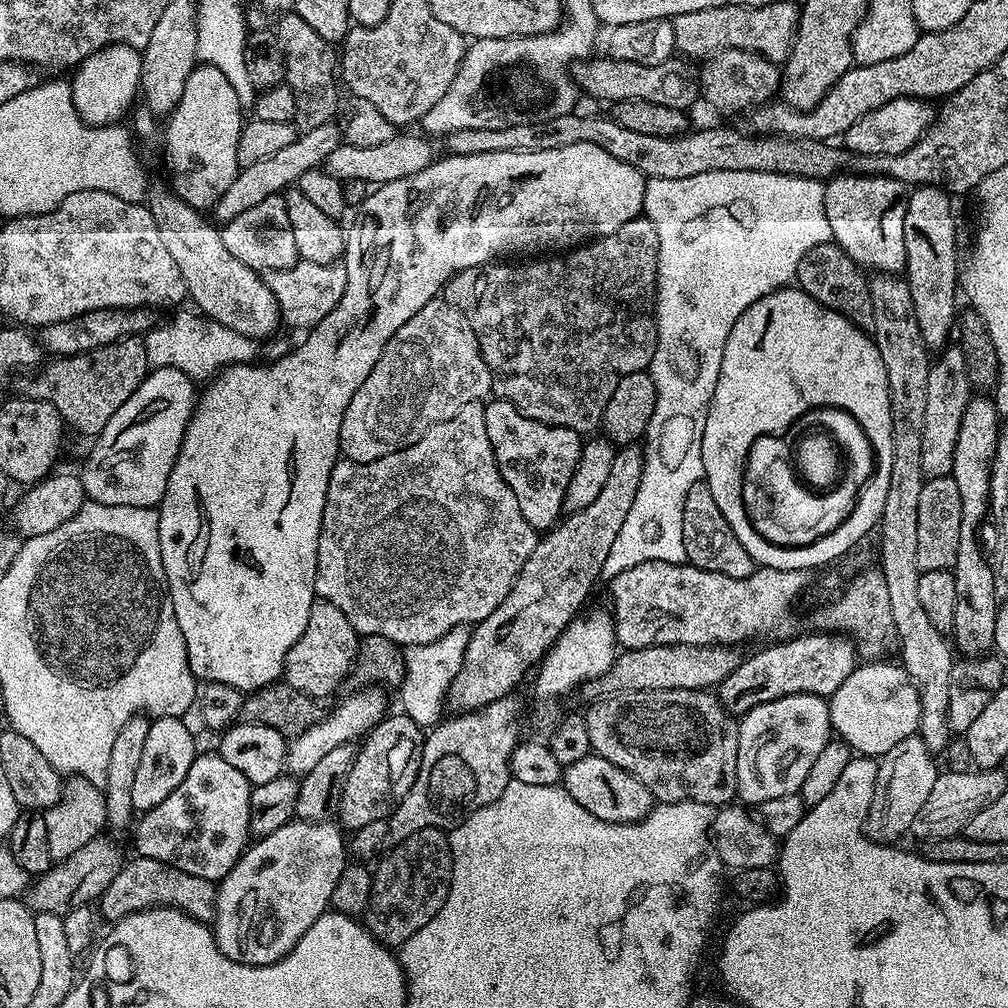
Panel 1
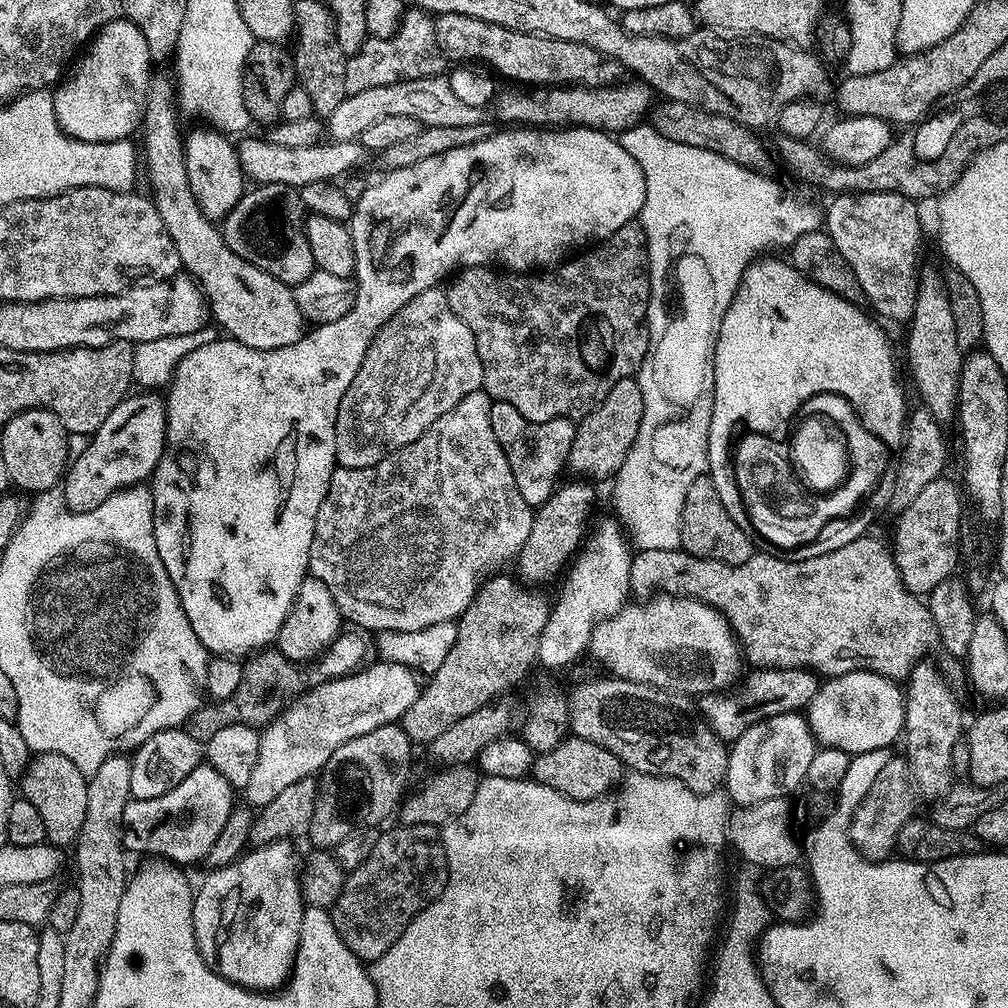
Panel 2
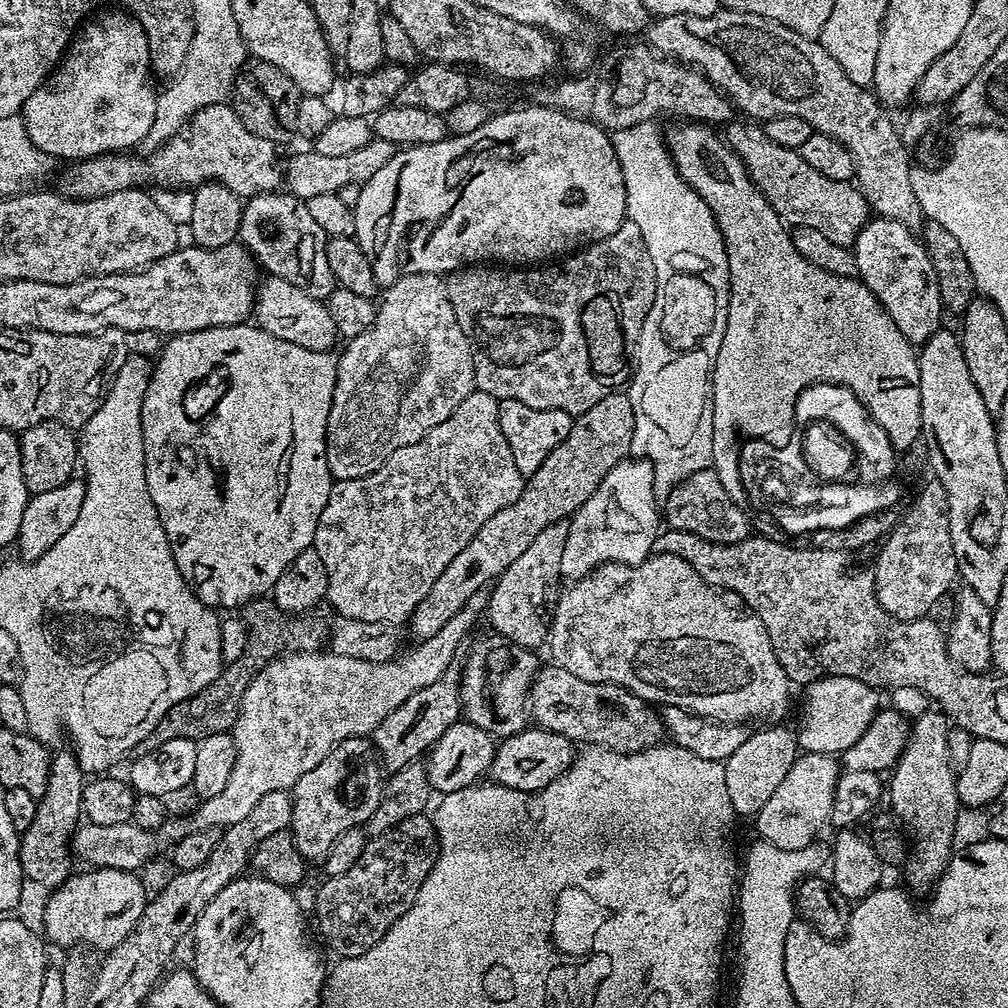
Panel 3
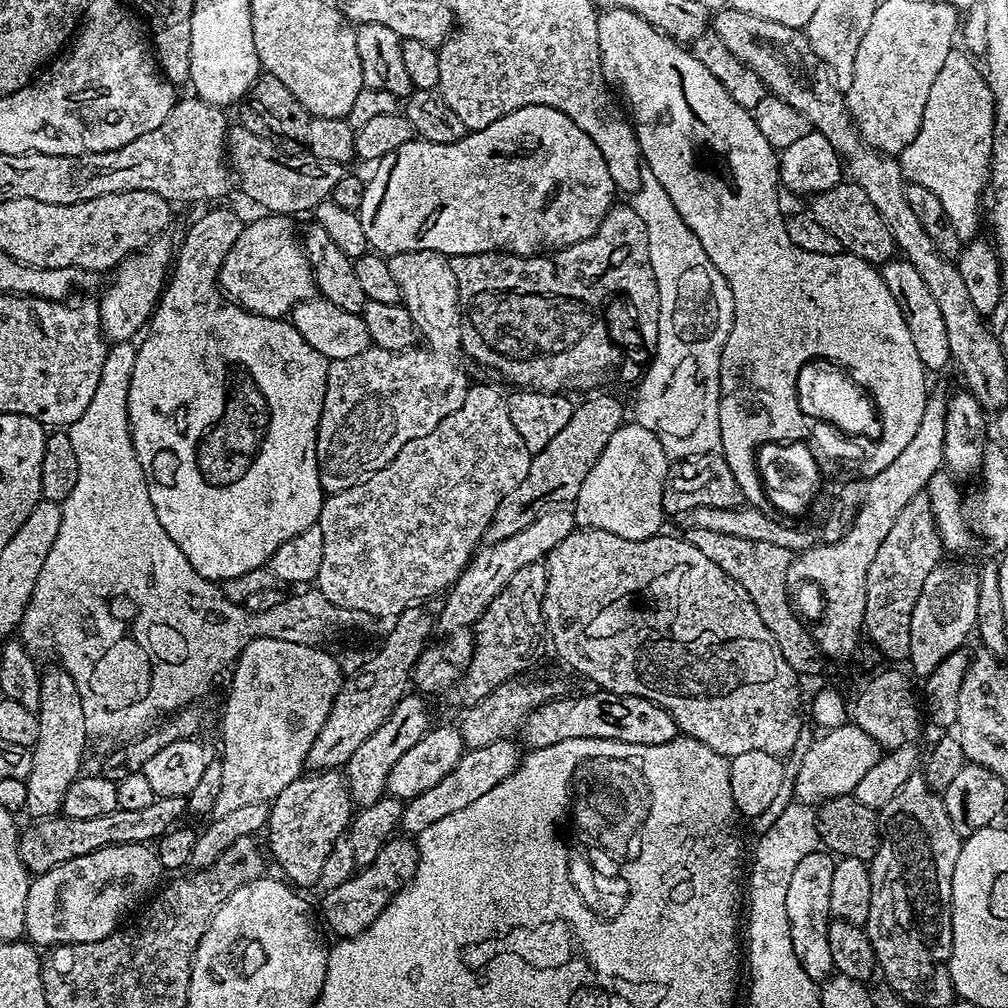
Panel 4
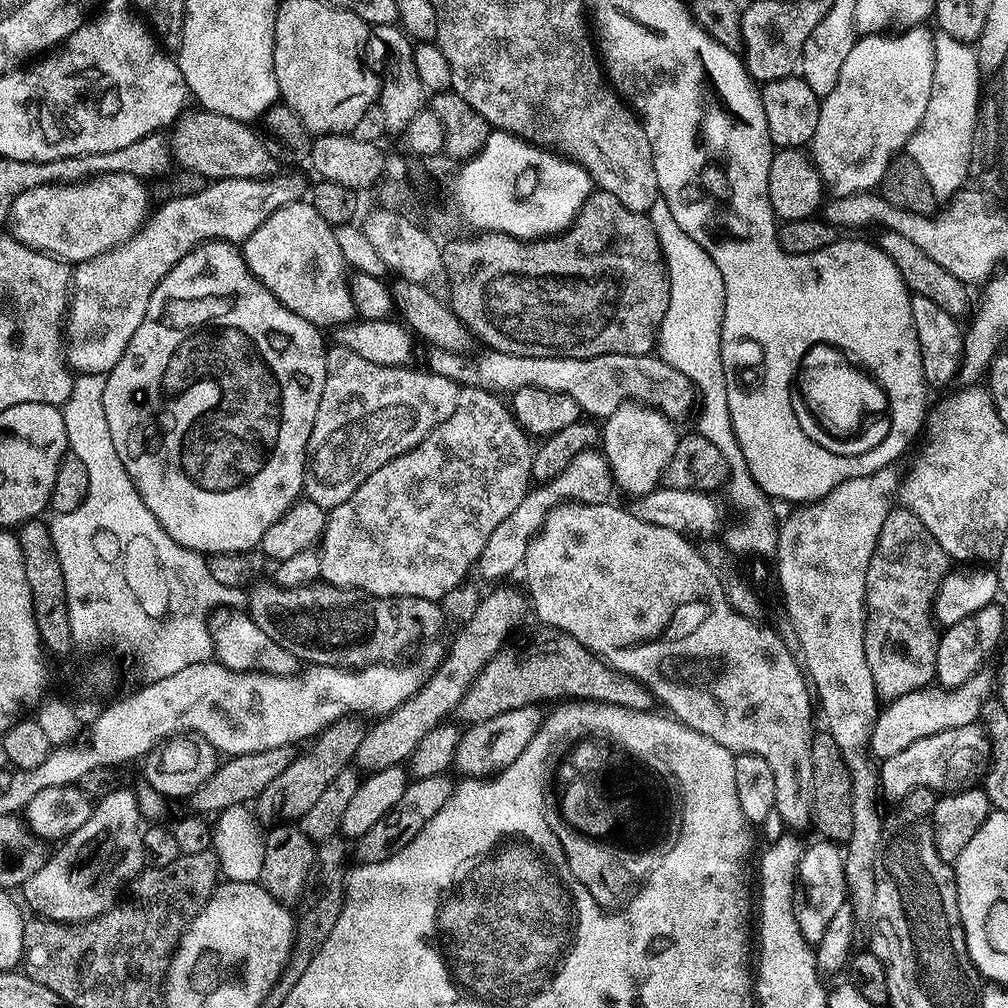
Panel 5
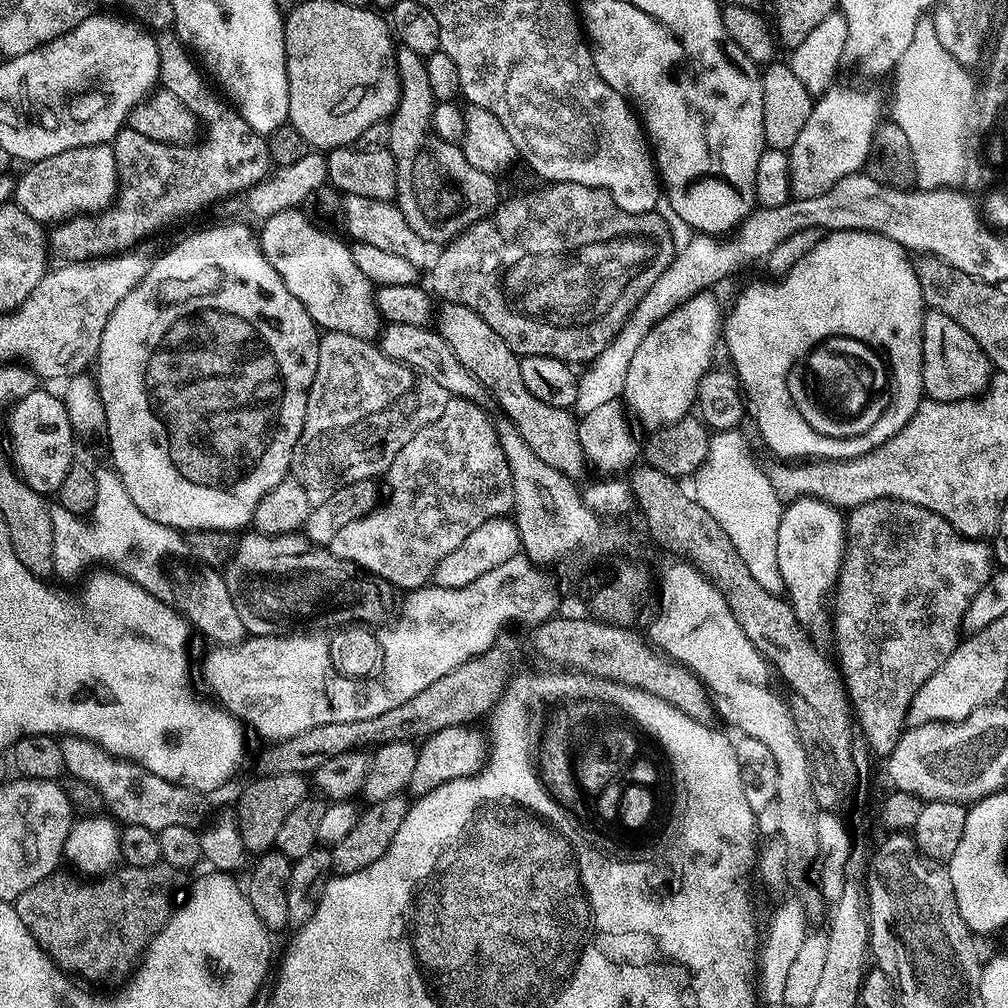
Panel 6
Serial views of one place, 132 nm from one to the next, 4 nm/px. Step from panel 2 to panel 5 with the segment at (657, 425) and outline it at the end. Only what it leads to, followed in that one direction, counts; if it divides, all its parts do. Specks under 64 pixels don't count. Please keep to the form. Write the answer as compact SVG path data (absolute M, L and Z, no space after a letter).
M657 198L654 202L650 219L658 234L660 253L664 255L670 282L670 302L658 333L658 355L684 375L698 393L700 413L696 416L695 431L722 450L734 484L736 480L736 496L741 506L760 508L766 503L766 497L748 472L734 426L730 422L730 406L726 406L726 374L722 370L720 357L720 331L724 317L722 274L718 274L718 266L714 266L710 254L706 254L706 250L702 250L702 246L698 246L698 242L694 242L694 238L690 238L678 222L674 222L674 214L670 214L670 206L666 206L664 200Z

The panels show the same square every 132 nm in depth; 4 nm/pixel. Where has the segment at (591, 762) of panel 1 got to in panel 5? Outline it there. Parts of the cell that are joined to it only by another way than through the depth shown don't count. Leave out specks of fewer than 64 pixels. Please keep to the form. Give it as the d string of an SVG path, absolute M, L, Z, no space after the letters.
M441 774L413 779L409 783L406 794L402 794L402 798L398 798L398 806L394 806L386 814L382 814L382 818L378 818L378 822L374 822L374 826L370 826L370 830L366 830L366 834L359 837L359 859L366 864L382 862L393 856L398 850L402 850L402 846L409 844L423 830L426 822L430 822L430 818L434 818L434 814L438 814L438 810L442 810L442 806L446 806L450 802L454 793L454 781L452 782L450 777L451 775Z

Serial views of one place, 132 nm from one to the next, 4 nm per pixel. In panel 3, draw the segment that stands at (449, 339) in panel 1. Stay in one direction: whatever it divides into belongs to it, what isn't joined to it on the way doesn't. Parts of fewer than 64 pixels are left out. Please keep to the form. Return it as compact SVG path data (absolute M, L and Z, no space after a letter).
M409 271L407 274L399 276L393 284L387 285L385 292L388 293L384 296L384 304L382 300L379 305L375 325L367 328L362 334L351 337L345 343L348 345L345 346L344 353L339 353L336 362L336 381L330 406L330 418L326 426L326 450L324 451L326 462L336 480L362 478L366 474L378 470L378 466L382 466L382 462L386 462L386 458L390 454L394 454L394 450L398 450L402 446L410 446L410 442L418 442L418 438L422 438L430 430L434 430L434 426L438 426L438 422L446 422L446 418L450 418L450 414L454 414L454 410L458 410L458 406L462 406L465 398L476 388L472 341L469 340L464 327L458 322L458 318L454 314L454 306L448 301L445 281L439 275L431 272Z

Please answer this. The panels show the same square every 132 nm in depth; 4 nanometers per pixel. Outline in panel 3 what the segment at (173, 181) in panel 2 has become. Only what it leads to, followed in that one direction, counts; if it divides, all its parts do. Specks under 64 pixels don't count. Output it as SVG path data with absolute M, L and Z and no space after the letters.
M269 275L267 279L265 284L263 281L259 285L256 294L254 320L258 327L294 346L306 346L306 350L326 352L335 349L338 333L327 303L306 294L306 290L298 290L298 286L282 278Z

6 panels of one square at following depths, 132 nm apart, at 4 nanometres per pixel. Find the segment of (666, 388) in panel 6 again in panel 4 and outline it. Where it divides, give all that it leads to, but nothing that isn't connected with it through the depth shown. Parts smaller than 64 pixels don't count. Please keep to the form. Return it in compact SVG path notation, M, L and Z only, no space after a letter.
M635 422L621 424L578 490L574 501L577 525L606 530L618 534L618 538L631 540L661 535L669 467L670 457L655 434Z

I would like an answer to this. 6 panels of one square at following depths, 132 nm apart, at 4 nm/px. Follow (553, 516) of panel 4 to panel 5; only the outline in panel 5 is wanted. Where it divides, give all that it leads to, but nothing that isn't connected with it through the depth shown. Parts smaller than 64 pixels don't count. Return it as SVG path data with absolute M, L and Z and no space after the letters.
M596 450L580 452L574 458L574 462L570 462L570 466L566 466L566 470L558 478L541 483L536 487L524 495L522 502L518 502L518 506L510 515L502 518L498 526L494 526L494 534L490 534L482 554L476 559L474 565L475 571L477 573L480 571L482 579L500 582L503 581L500 580L503 576L510 575L515 568L517 571L526 558L528 544L535 536L540 535L540 528L543 527L553 509L570 503L603 504L609 499L608 494L614 490L612 475L608 470L608 461Z

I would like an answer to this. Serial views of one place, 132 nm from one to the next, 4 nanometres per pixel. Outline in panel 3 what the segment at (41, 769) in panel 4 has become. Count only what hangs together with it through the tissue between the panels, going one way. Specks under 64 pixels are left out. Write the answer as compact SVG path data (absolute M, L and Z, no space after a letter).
M75 751L56 752L52 758L46 790L36 802L34 822L20 838L20 865L25 877L40 888L53 890L67 882L74 872L74 856L70 851L70 841L82 820L82 794L86 783L86 773L80 769Z

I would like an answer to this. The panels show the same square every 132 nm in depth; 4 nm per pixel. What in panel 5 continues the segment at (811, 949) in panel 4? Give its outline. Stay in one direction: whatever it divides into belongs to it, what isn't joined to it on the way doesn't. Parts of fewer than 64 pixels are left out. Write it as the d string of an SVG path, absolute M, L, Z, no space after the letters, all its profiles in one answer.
M823 838L817 841L817 844L809 843L803 849L795 873L802 896L804 892L804 900L796 900L798 930L802 930L802 938L806 938L806 942L813 946L822 942L822 934L826 934L826 926L830 926L830 918L834 918L838 906L842 906L849 895L848 883L844 877L844 852L841 845Z

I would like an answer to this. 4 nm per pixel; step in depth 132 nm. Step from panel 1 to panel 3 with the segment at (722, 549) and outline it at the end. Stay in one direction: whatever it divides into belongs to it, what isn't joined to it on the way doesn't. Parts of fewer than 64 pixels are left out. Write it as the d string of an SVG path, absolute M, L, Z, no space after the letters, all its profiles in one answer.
M711 467L690 474L667 493L665 500L668 501L665 504L663 501L662 516L668 528L698 534L710 542L719 544L733 544L746 539L750 534L747 514L740 509L741 505L737 500L726 494L722 481Z

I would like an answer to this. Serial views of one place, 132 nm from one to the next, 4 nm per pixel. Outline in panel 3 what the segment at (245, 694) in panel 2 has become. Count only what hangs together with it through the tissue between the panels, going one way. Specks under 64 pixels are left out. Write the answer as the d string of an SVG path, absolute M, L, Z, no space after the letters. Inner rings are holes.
M271 598L253 600L247 605L246 612L251 620L248 625L246 650L242 658L224 664L214 678L214 682L198 690L198 694L178 702L178 706L170 706L170 710L162 714L158 726L154 726L154 730L150 730L146 738L142 738L139 746L141 753L158 750L162 742L171 742L174 738L197 741L202 738L210 738L210 734L231 732L240 713L240 703L242 694L246 694L246 686L250 686L252 679L271 660L275 660L277 656L286 652L315 652L323 645L320 643L323 640L325 643L330 636L330 628L327 623L324 625L320 620L308 620L312 618L301 618L296 614L281 612L280 607ZM251 615L256 617L253 618Z

